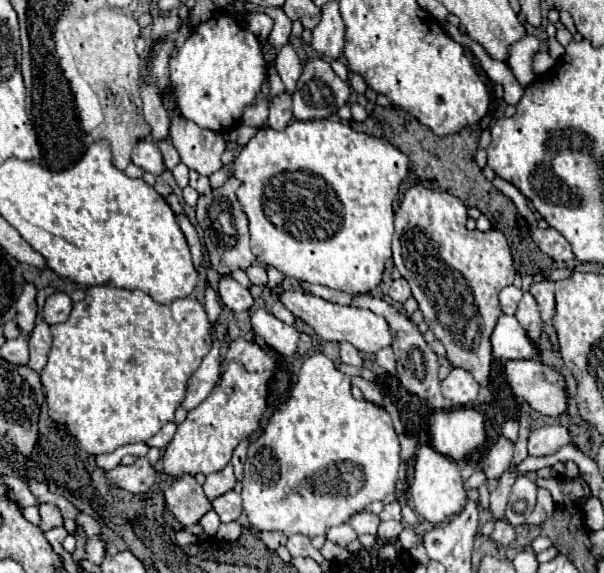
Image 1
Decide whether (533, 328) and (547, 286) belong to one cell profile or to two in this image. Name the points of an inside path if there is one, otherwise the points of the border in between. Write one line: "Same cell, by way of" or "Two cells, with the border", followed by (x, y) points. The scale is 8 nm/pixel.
Two cells, with the border (529, 292), (534, 296), (534, 299), (536, 299), (536, 301), (538, 302), (538, 307), (540, 308), (541, 318), (544, 327)

